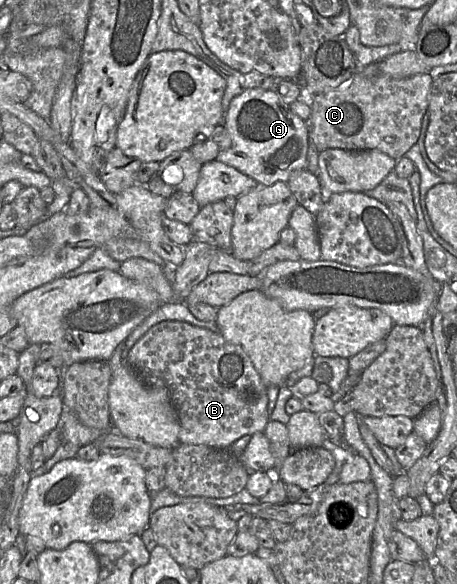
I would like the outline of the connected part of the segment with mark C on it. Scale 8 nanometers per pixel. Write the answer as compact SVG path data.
M372 63L362 72L356 72L346 84L310 98L312 113L307 121L309 139L319 152L325 149L348 151L377 149L398 161L419 139L422 119L428 109L432 83L430 73L395 79L381 73L377 64Z

